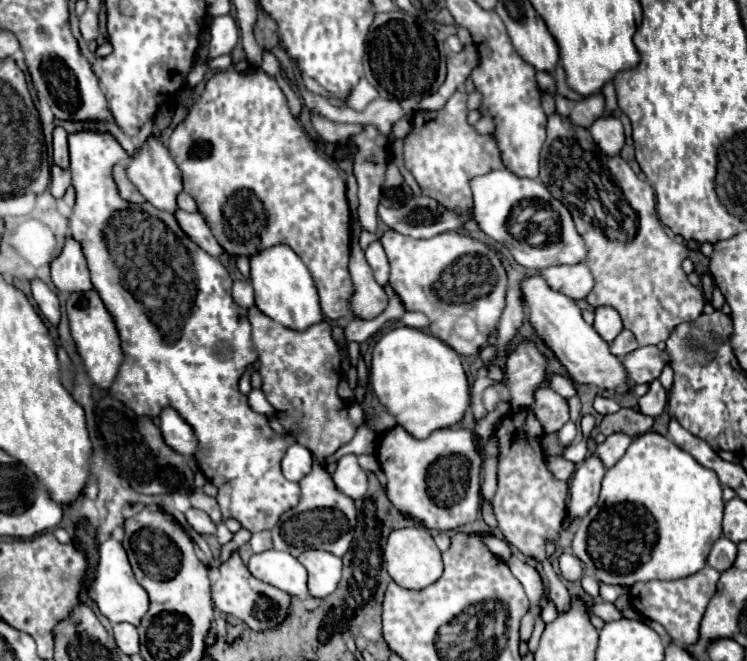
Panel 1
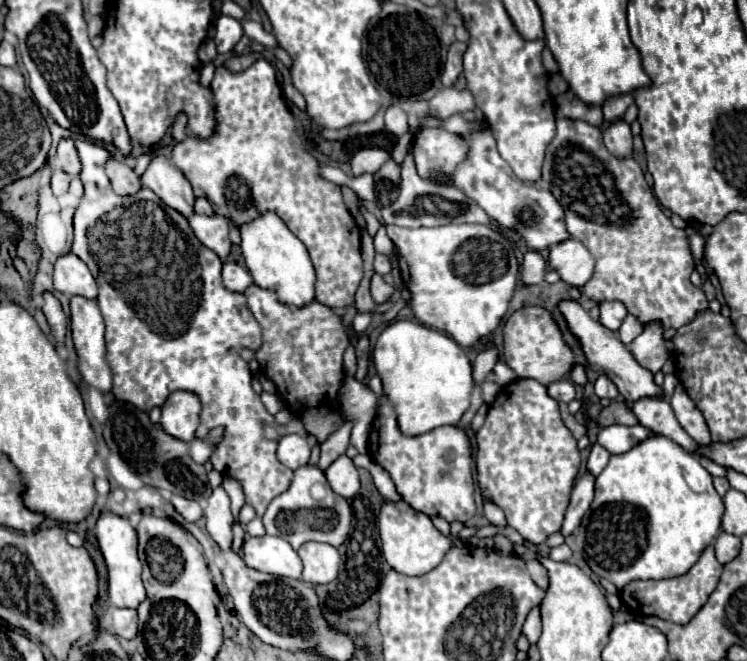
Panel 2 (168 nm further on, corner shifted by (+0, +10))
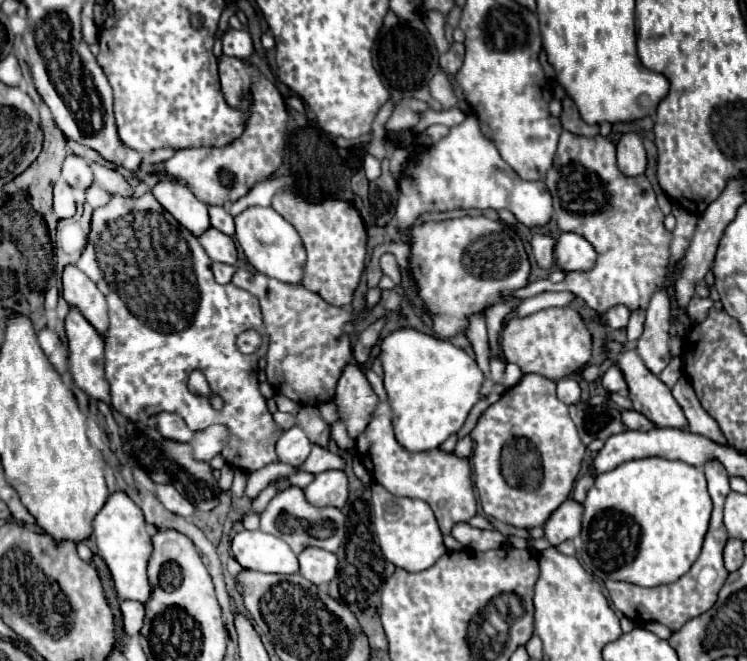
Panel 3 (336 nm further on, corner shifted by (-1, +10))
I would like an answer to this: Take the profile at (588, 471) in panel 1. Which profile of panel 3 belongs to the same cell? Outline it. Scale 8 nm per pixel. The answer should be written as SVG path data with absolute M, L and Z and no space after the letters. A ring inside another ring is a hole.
M565 500L545 522L543 530L547 540L557 546L565 540L573 540L581 532L581 516L583 516L583 504L577 504L575 500Z

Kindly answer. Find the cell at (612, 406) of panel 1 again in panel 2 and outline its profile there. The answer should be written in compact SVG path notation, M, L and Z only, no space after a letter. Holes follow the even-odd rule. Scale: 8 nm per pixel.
M598 376L596 384L594 384L594 392L596 392L598 398L610 398L610 400L614 400L618 396L616 386L606 376Z

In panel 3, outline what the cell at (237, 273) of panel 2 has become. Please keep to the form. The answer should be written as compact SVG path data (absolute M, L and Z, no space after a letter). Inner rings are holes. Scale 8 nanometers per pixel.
M213 262L211 264L211 270L213 270L213 276L215 276L215 280L219 282L219 284L227 284L227 282L231 282L231 278L233 278L233 274L235 274L235 266L229 266L229 264L219 264L219 262Z

